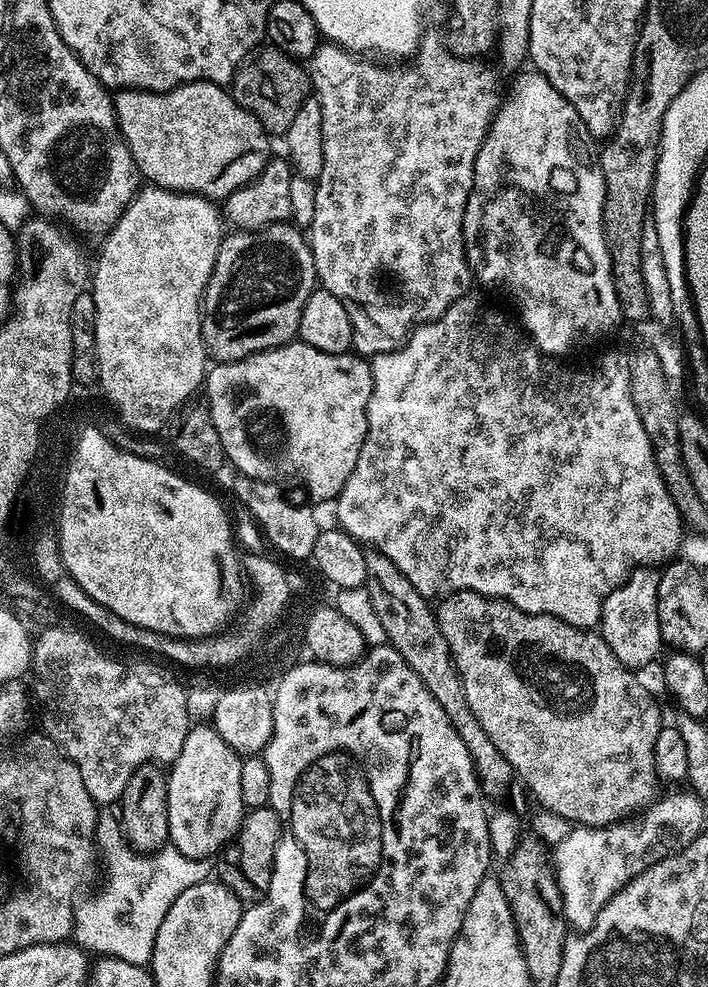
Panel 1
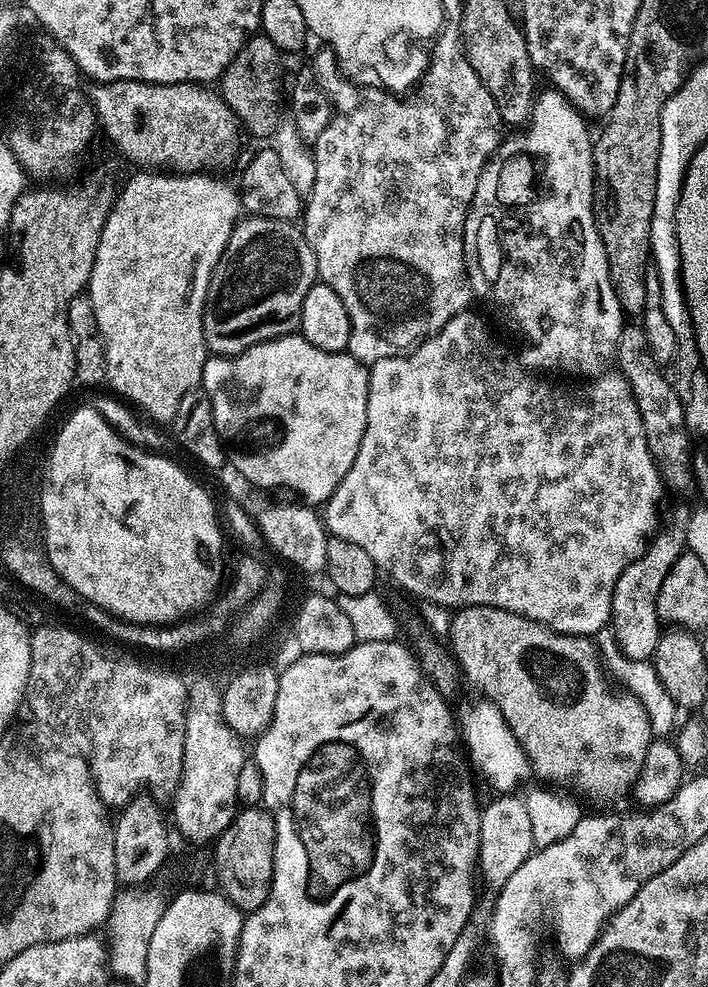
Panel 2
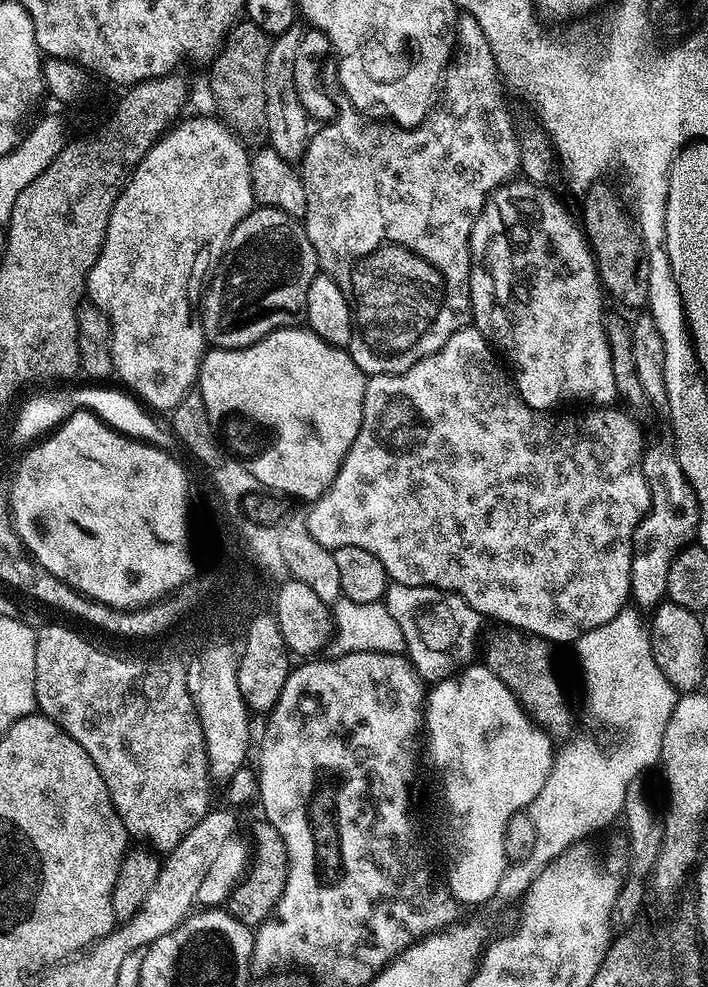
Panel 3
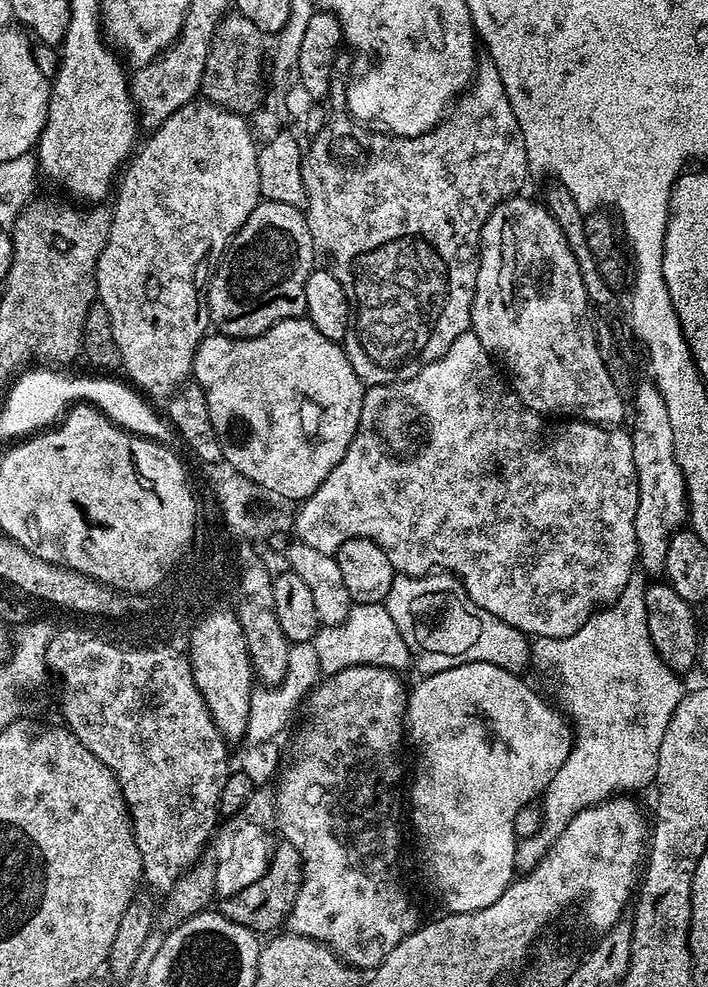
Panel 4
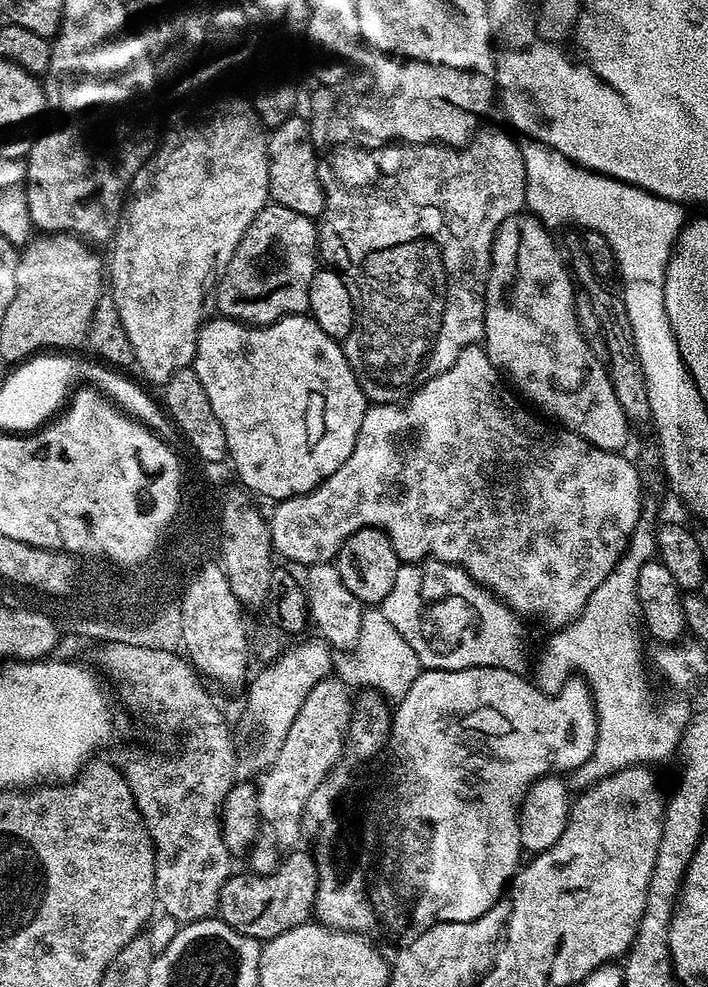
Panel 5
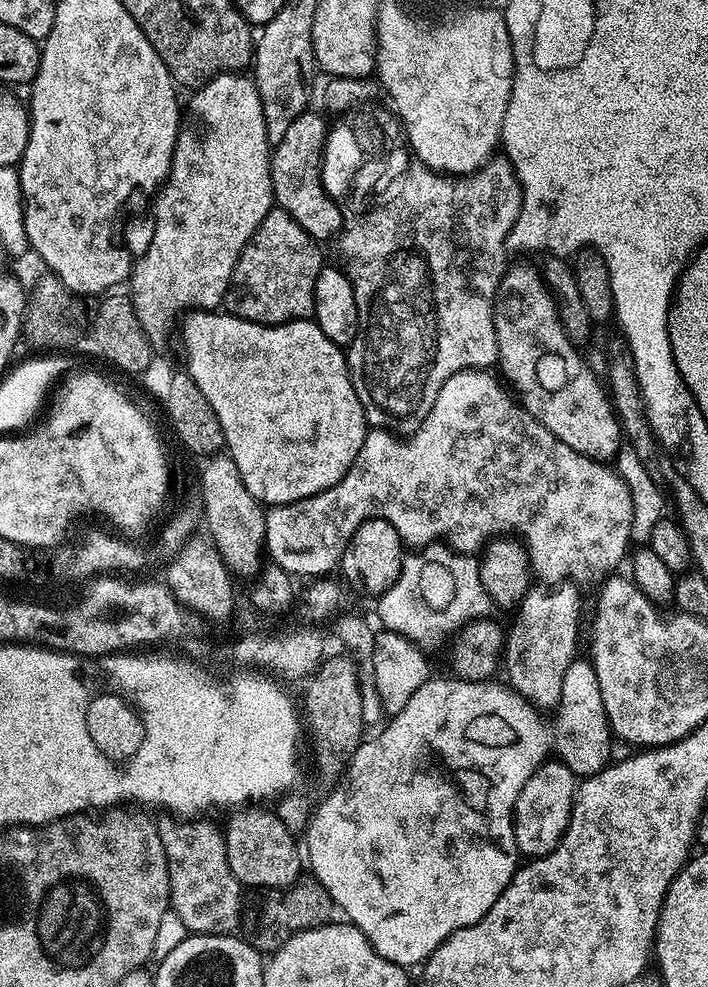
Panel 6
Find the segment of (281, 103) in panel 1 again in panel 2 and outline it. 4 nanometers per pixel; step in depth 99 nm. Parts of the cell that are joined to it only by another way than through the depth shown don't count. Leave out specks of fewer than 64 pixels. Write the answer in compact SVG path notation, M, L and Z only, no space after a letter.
M262 34L251 36L250 39L234 54L230 66L226 66L224 75L218 81L218 92L230 106L230 110L240 121L241 129L252 136L272 138L276 132L278 114L276 102L280 96L280 49Z

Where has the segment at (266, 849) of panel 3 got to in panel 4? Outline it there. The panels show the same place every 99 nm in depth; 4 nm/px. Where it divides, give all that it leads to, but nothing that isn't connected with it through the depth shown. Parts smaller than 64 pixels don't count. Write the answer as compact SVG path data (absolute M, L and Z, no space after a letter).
M281 839L272 849L269 866L256 882L240 890L230 897L219 901L219 911L230 922L238 926L246 926L250 931L272 934L277 931L279 924L283 925L292 913L294 902L298 898L298 890L304 881L304 863L298 850L290 841Z

